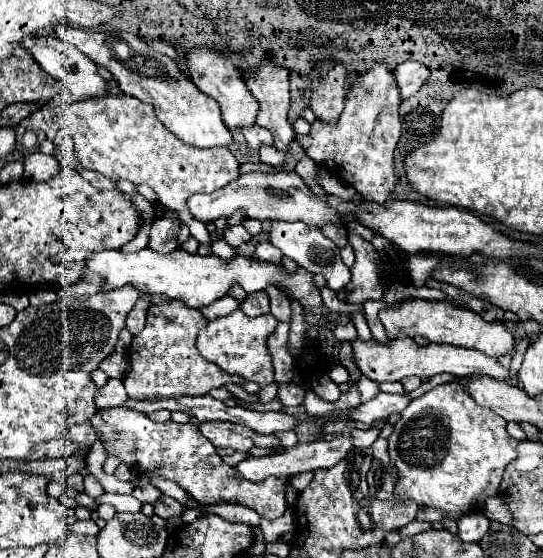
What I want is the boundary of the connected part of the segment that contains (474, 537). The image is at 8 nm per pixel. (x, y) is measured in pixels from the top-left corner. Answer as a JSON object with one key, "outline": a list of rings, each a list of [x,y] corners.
{"outline":[[[470,512],[458,520],[458,538],[462,542],[480,542],[488,528],[490,520],[482,512]]]}

